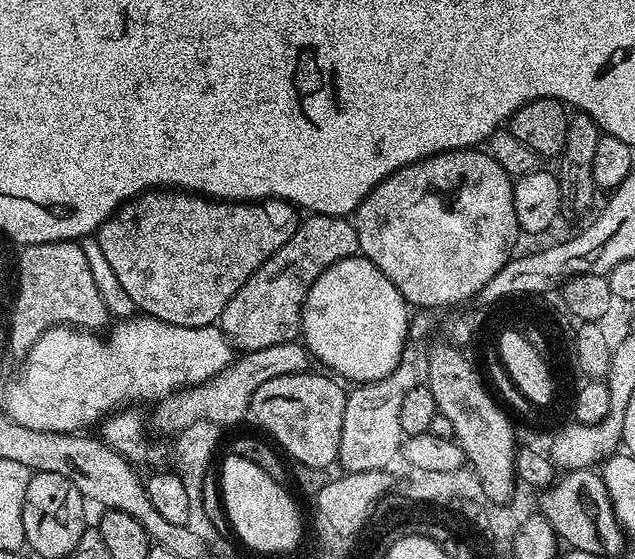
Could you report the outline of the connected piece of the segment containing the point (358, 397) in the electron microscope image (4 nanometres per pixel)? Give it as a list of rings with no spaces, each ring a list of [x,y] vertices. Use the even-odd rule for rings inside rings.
[[[404,358],[385,378],[356,385],[354,391],[348,393],[338,458],[346,473],[363,474],[390,467],[389,464],[402,449],[401,405],[409,391],[417,388],[420,382],[420,375],[418,378],[415,374],[414,362]]]

